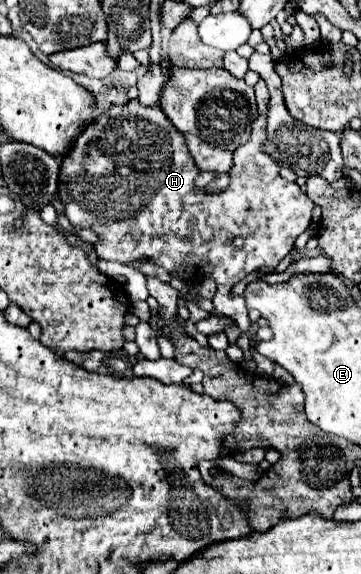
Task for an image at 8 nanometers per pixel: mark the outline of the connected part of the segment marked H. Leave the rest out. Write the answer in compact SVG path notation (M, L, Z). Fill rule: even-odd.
M263 80L257 82L255 86L255 96L257 96L257 120L253 122L253 130L251 130L251 136L249 136L249 142L243 144L241 148L235 150L235 158L233 158L233 166L229 170L229 186L221 192L207 192L205 188L197 188L195 186L195 176L201 172L191 156L191 152L187 150L187 144L185 144L185 138L181 132L177 132L177 128L169 122L169 118L159 110L159 108L147 108L147 106L141 106L139 100L129 100L127 104L123 106L111 106L109 108L109 114L101 114L97 116L75 140L73 148L69 154L63 156L63 162L61 162L61 176L59 176L59 182L57 182L57 198L61 200L61 204L65 206L65 214L69 218L69 222L75 226L75 228L89 228L97 234L99 242L95 244L95 252L101 260L115 260L119 264L133 264L133 262L153 262L161 268L165 268L173 278L179 278L179 280L193 280L193 278L199 278L199 276L207 276L211 280L215 280L217 284L217 292L219 294L229 294L231 288L241 282L247 274L259 270L259 268L269 268L269 270L275 270L275 266L295 248L295 238L307 230L311 226L311 210L313 210L313 202L309 200L307 194L301 192L301 188L295 184L295 182L287 182L279 176L279 164L263 152L263 142L265 142L265 112L269 108L269 90L265 86Z

